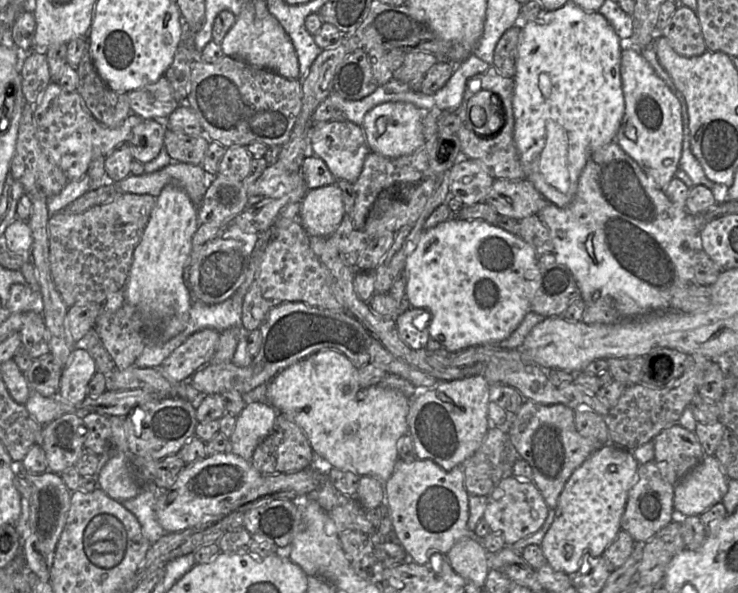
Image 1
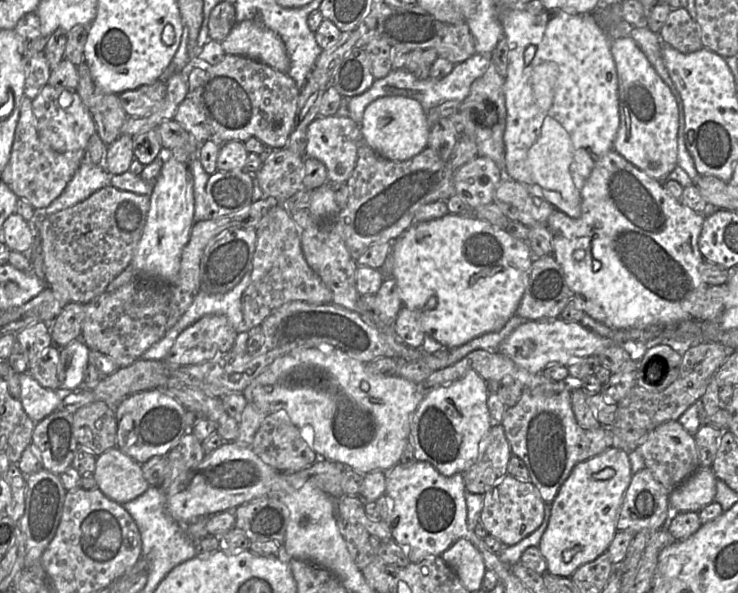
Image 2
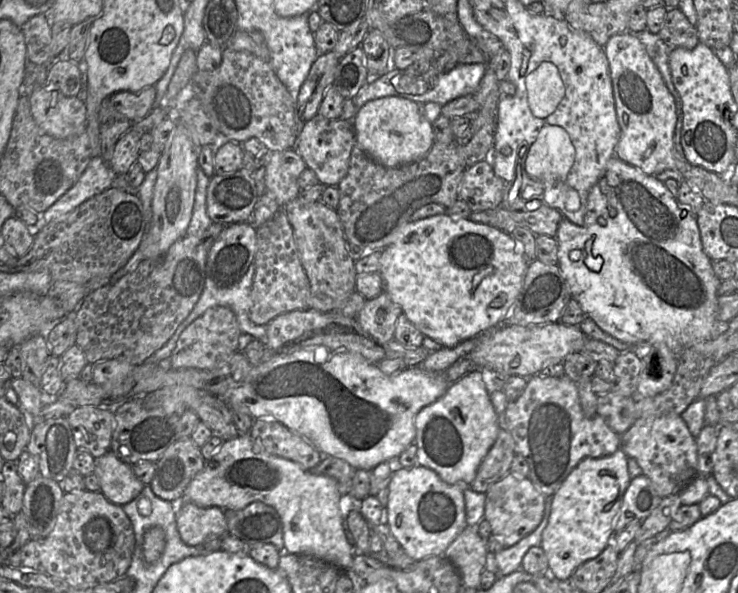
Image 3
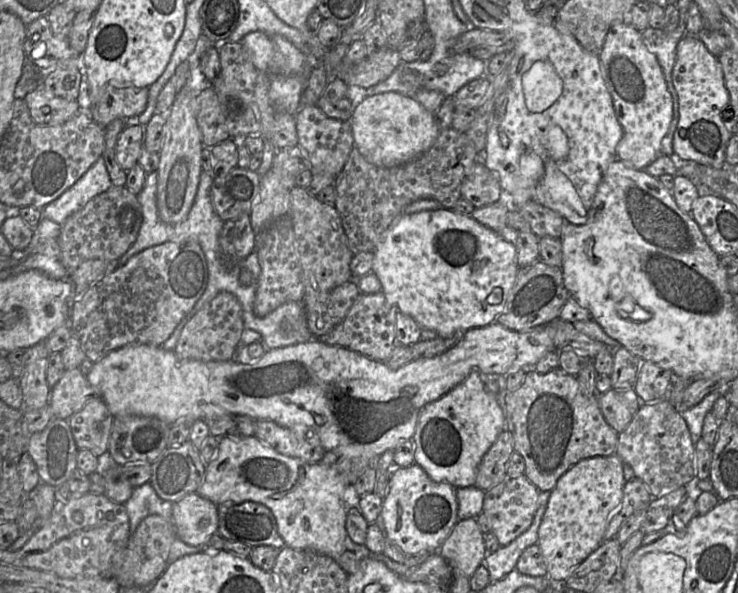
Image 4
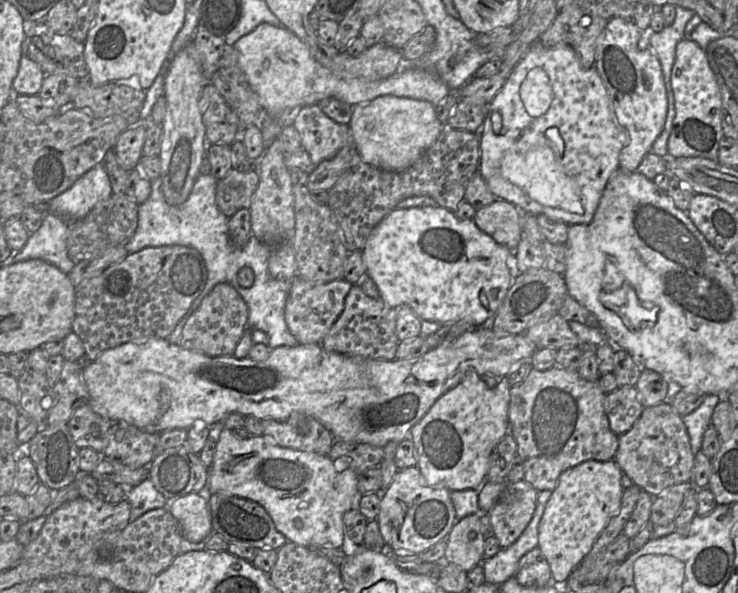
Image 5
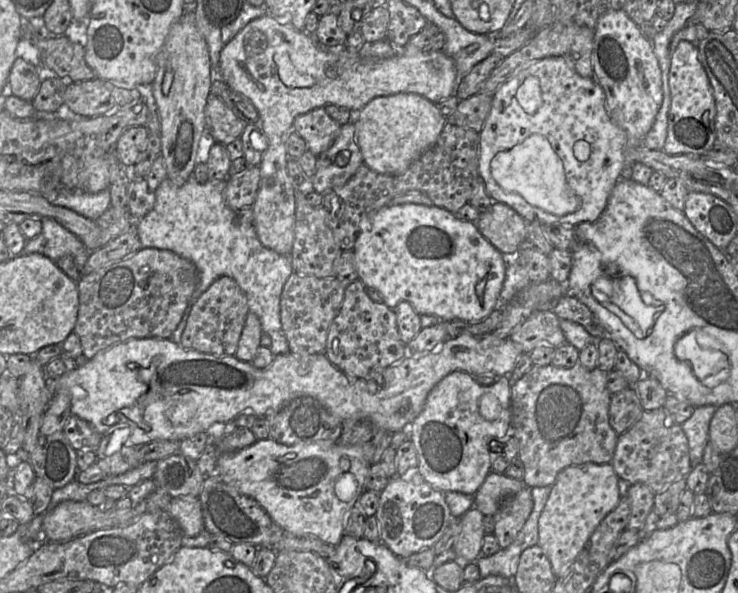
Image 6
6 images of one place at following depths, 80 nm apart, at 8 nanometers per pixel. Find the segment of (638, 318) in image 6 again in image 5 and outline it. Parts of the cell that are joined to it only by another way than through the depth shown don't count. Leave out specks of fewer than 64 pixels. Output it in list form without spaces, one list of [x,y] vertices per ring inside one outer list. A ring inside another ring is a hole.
[[[624,283],[612,292],[601,291],[599,300],[612,310],[629,330],[652,327],[657,321],[659,307],[645,308],[629,283]]]

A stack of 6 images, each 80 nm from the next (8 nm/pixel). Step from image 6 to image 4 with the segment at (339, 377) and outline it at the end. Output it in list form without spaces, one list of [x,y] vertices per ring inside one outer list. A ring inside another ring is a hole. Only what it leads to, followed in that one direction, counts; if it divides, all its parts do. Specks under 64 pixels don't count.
[[[496,322],[466,331],[452,348],[442,354],[414,359],[396,370],[389,368],[385,362],[372,360],[343,347],[327,345],[318,338],[267,349],[256,362],[235,359],[212,362],[180,360],[174,351],[161,346],[129,344],[94,363],[86,379],[101,392],[102,400],[114,417],[155,417],[171,425],[178,420],[195,422],[223,413],[245,415],[255,421],[270,420],[287,428],[306,425],[317,434],[326,452],[378,458],[385,451],[395,450],[406,440],[412,440],[421,409],[462,383],[471,371],[506,377],[520,369],[533,369],[543,356],[553,350],[554,340],[544,327],[517,332]]]

